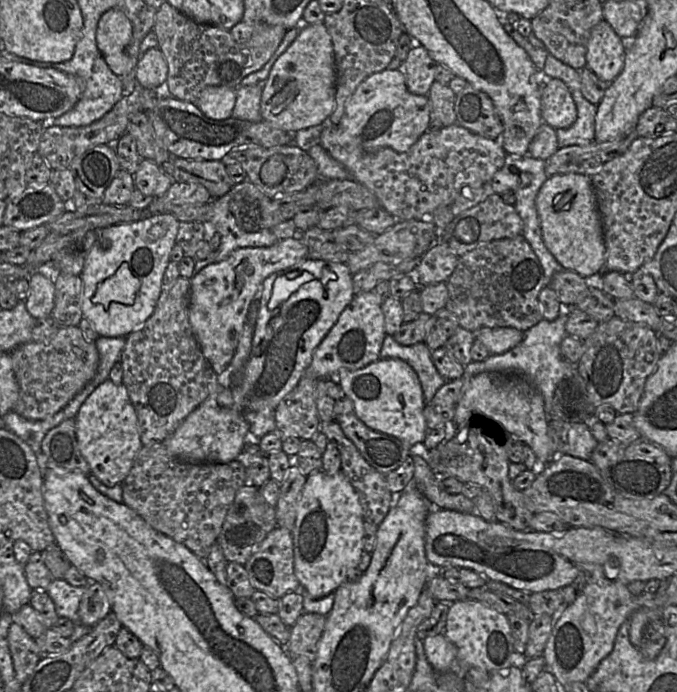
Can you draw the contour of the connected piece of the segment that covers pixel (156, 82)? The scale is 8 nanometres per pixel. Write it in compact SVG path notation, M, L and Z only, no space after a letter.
M158 47L147 50L140 55L134 70L135 81L146 89L156 89L167 80L168 65Z

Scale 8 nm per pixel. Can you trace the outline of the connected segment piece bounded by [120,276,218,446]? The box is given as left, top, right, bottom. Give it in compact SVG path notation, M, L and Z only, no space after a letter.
M180 276L172 285L167 285L162 289L155 310L153 314L145 321L145 323L125 337L125 345L120 357L120 363L123 370L122 383L126 387L128 396L137 415L137 423L142 446L149 446L156 442L164 441L177 429L181 422L209 396L209 394L216 391L218 386L217 374L204 357L189 322L189 294L190 279Z

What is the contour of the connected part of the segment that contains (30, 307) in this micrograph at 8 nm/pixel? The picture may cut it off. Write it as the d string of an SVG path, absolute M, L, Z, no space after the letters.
M34 272L29 278L29 294L24 300L29 314L35 318L51 317L54 308L54 282Z

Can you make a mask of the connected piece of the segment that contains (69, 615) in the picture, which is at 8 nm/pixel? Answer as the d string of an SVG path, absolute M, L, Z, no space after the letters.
M52 579L45 590L55 605L58 617L65 617L74 623L74 632L69 636L73 643L87 635L92 628L82 624L78 615L80 601L86 590L85 586L72 586L65 579Z

